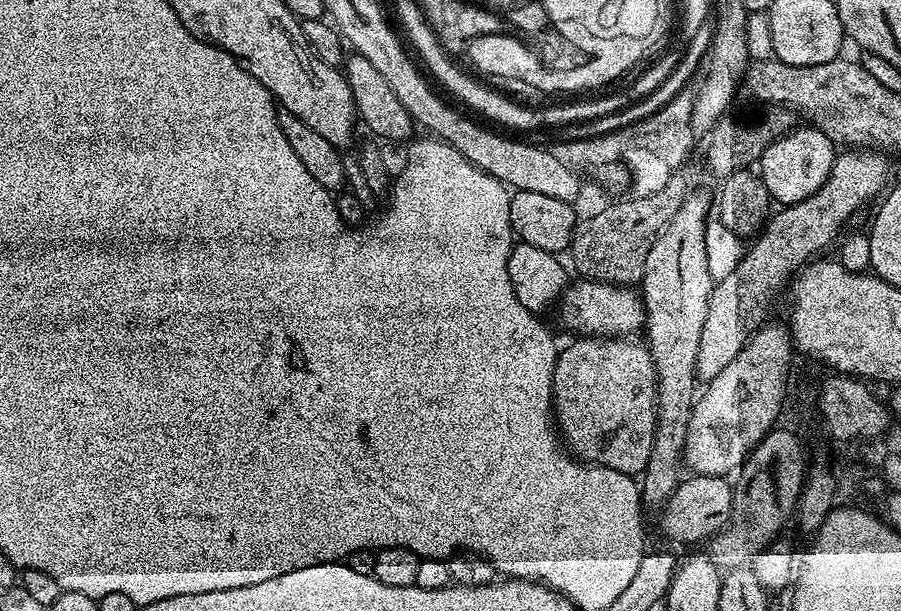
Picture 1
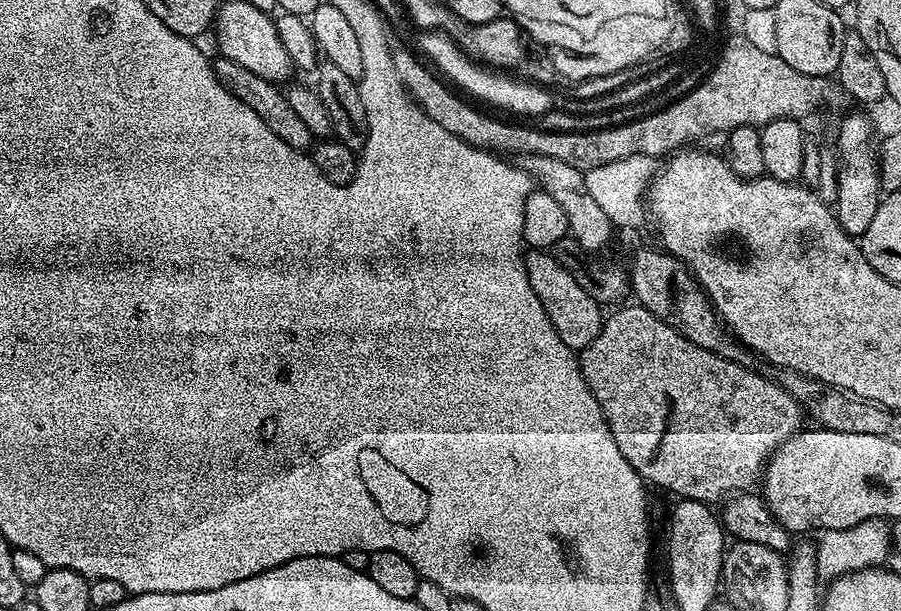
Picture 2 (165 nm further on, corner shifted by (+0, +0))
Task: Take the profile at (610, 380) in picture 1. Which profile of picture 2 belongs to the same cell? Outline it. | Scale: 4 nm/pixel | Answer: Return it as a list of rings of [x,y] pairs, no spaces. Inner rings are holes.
[[[636,302],[617,307],[613,312],[616,313],[605,319],[598,338],[594,338],[594,342],[590,342],[590,346],[582,349],[578,359],[582,374],[594,394],[594,398],[598,398],[598,406],[610,426],[610,434],[614,434],[614,442],[618,442],[618,450],[622,450],[622,458],[626,458],[626,462],[630,462],[630,466],[634,466],[634,470],[642,477],[645,485],[657,484],[658,487],[673,492],[673,497],[682,500],[700,500],[704,504],[715,505],[717,502],[727,500],[730,496],[755,489],[754,486],[756,484],[757,487],[764,467],[768,464],[768,459],[776,453],[776,449],[781,444],[801,431],[803,424],[800,423],[804,418],[806,419],[806,412],[801,404],[775,379],[767,380],[760,373],[751,372],[752,368],[747,365],[737,364],[716,353],[711,353],[710,350],[696,346],[690,342],[689,338],[684,338],[677,330],[672,329],[666,322],[660,321],[650,310],[642,308]]]

